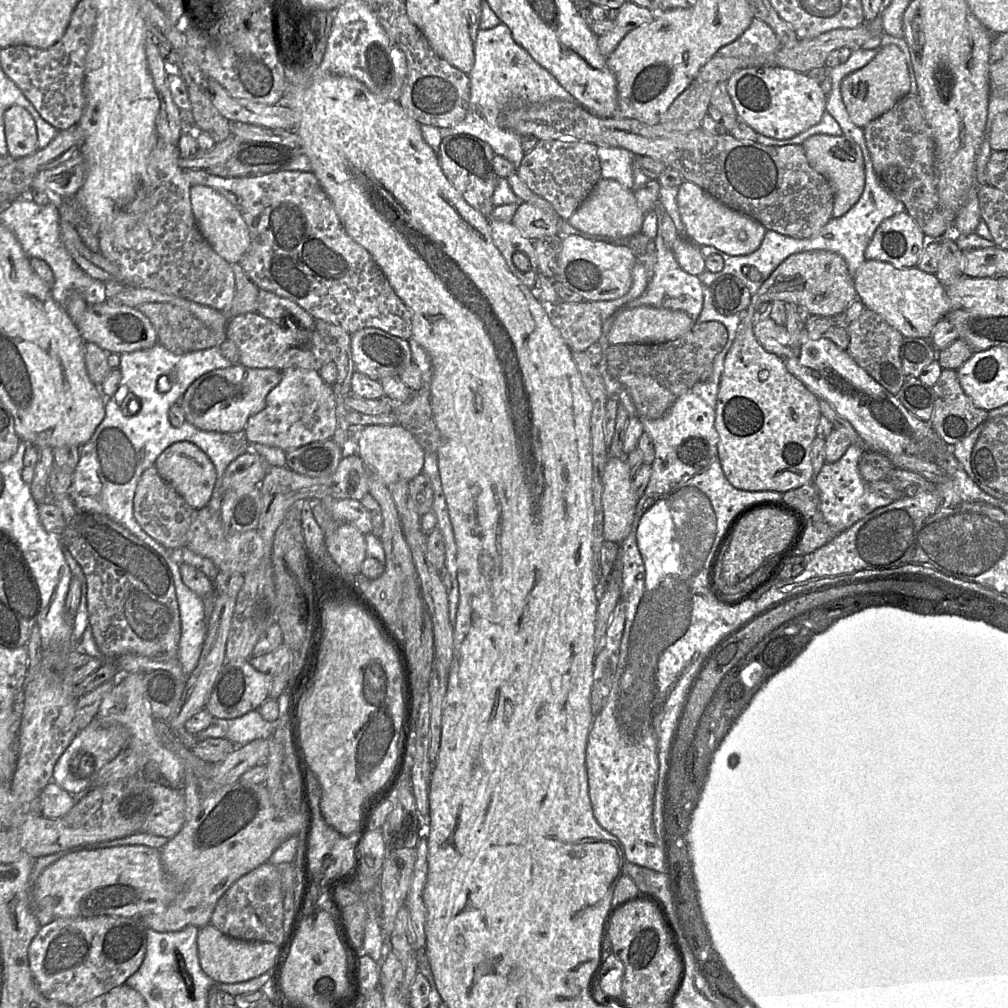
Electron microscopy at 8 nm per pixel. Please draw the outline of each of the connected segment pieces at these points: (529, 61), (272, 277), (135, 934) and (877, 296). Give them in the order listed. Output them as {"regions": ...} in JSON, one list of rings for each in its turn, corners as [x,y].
{"regions":[[[[504,23],[490,29],[478,31],[474,47],[474,65],[470,76],[470,101],[465,118],[455,126],[439,128],[442,138],[453,134],[468,134],[486,142],[496,155],[503,156],[509,160],[517,169],[525,155],[522,149],[522,136],[503,126],[503,115],[511,107],[521,107],[525,104],[545,102],[551,99],[562,99],[576,102],[574,97],[567,92],[558,81],[520,45],[518,45],[511,34],[510,29]]],[[[184,169],[183,175],[191,186],[204,185],[219,192],[224,197],[226,197],[241,213],[241,216],[249,230],[250,245],[239,261],[239,264],[246,276],[258,287],[258,289],[274,293],[275,295],[283,298],[287,298],[304,309],[313,317],[314,320],[319,319],[332,323],[341,327],[349,334],[353,334],[354,332],[364,328],[377,328],[405,340],[412,339],[411,310],[396,295],[384,273],[373,259],[372,255],[347,234],[331,200],[322,189],[313,172],[283,170],[257,176],[224,178],[210,174],[204,169]]],[[[96,916],[54,918],[40,926],[28,949],[28,963],[40,992],[48,999],[78,1007],[122,985],[142,964],[146,953],[146,926],[141,917]]],[[[865,260],[854,275],[857,298],[880,315],[904,337],[929,339],[935,325],[946,317],[950,302],[946,290],[934,274],[914,268],[897,268],[878,260]]]]}

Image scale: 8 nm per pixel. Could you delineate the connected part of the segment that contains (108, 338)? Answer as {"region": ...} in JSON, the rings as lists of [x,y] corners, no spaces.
{"region":[[[107,301],[87,305],[76,326],[85,342],[92,342],[106,352],[130,353],[149,349],[158,343],[157,334],[151,321],[139,309],[113,305]]]}

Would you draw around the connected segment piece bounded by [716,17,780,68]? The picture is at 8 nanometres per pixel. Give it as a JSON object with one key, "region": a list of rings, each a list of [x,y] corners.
{"region":[[[754,17],[745,32],[720,48],[716,55],[739,58],[746,63],[746,68],[772,66],[773,54],[779,47],[779,39],[772,28]]]}

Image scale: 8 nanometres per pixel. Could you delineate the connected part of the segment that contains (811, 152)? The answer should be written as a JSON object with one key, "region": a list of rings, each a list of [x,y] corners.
{"region":[[[816,134],[802,146],[809,164],[830,183],[834,191],[833,218],[842,217],[859,200],[865,187],[864,160],[860,147],[849,137]]]}

